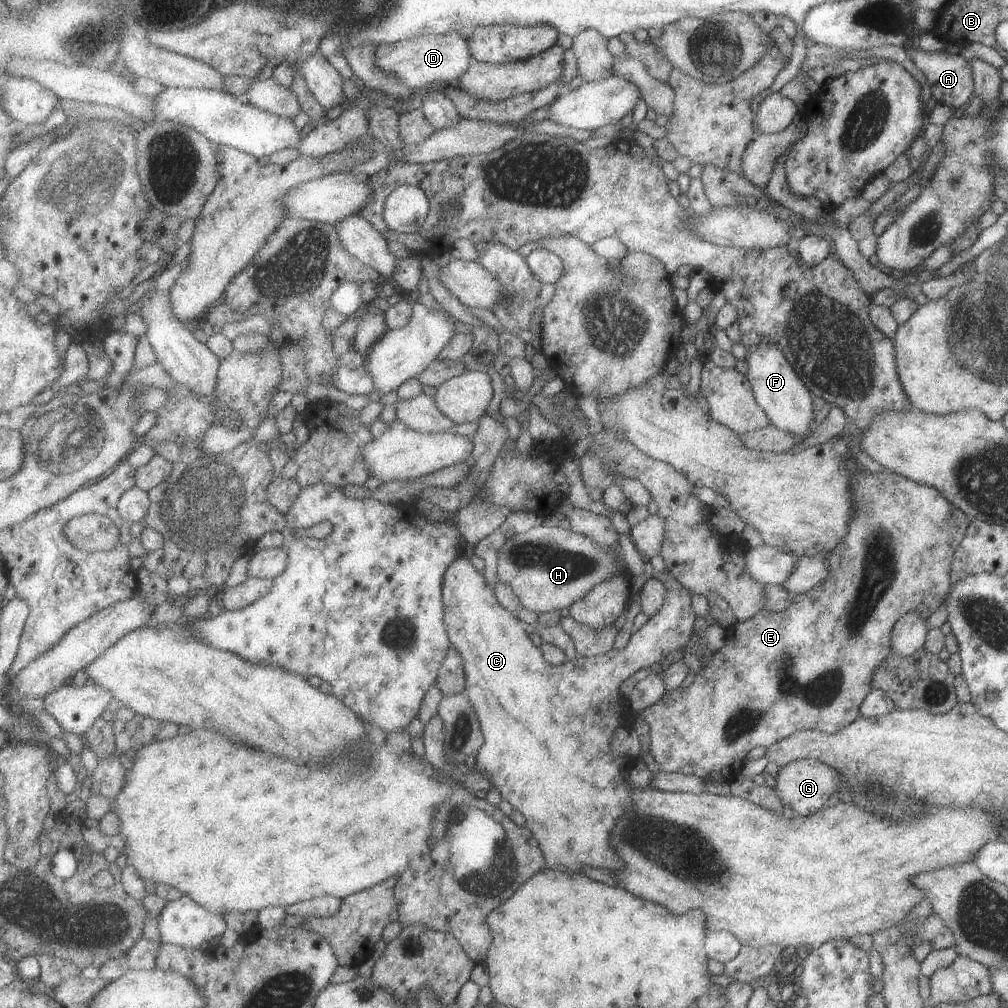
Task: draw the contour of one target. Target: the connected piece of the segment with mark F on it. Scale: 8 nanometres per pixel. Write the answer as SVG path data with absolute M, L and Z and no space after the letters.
M764 338L756 346L746 347L746 351L747 356L744 358L748 364L746 378L750 381L752 392L770 418L771 424L778 430L792 432L796 438L806 436L814 422L813 392L808 390L800 376L796 374L784 352L776 344L770 344L768 338Z

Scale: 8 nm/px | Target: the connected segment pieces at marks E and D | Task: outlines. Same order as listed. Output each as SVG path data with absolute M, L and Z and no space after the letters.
M855 458L850 462L852 466L852 476L850 476L850 492L852 492L852 520L848 526L848 536L842 538L834 550L828 550L824 557L826 560L826 570L830 572L824 582L818 582L812 590L806 590L804 594L796 594L792 604L780 612L768 612L766 609L760 610L752 618L745 621L737 621L728 630L725 636L725 646L714 651L710 662L706 666L702 665L698 672L695 672L694 681L689 686L678 687L674 690L665 690L662 699L654 705L638 712L642 720L650 727L650 751L654 760L658 762L660 770L668 773L682 773L694 775L703 781L721 781L731 783L738 777L739 771L743 768L744 759L748 752L756 746L768 748L771 744L788 738L794 732L803 730L819 730L828 734L836 734L842 728L852 724L861 714L860 705L870 691L873 689L872 681L875 670L886 657L892 652L890 648L890 634L894 624L907 612L918 612L922 618L927 619L933 612L936 612L942 604L944 598L950 590L952 584L952 565L954 564L956 549L966 538L967 528L971 519L968 514L956 508L951 502L940 494L933 486L918 484L904 478L902 475L888 472L872 473L866 469Z
M453 32L443 35L422 35L396 43L384 44L377 49L376 64L388 72L395 74L406 86L422 89L430 85L457 82L471 69L474 56L469 39L461 33Z

